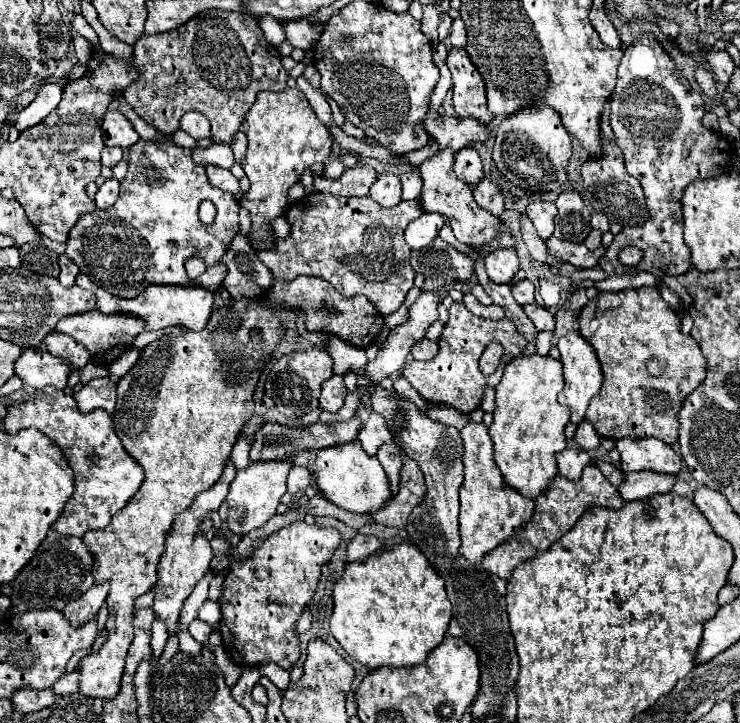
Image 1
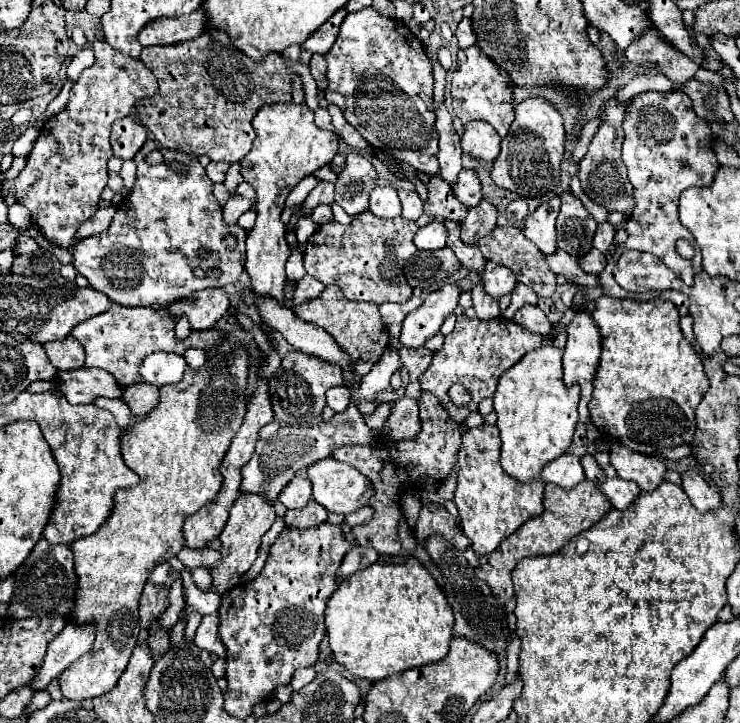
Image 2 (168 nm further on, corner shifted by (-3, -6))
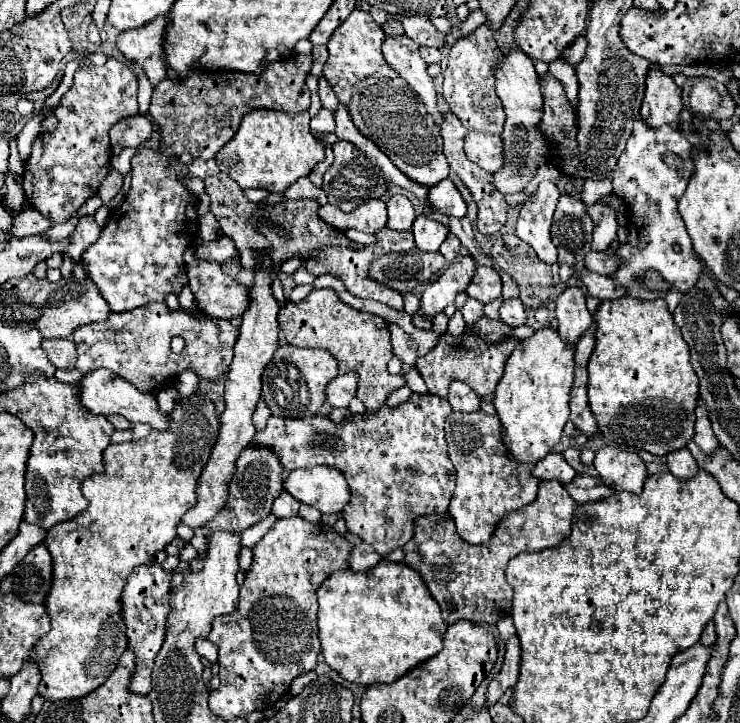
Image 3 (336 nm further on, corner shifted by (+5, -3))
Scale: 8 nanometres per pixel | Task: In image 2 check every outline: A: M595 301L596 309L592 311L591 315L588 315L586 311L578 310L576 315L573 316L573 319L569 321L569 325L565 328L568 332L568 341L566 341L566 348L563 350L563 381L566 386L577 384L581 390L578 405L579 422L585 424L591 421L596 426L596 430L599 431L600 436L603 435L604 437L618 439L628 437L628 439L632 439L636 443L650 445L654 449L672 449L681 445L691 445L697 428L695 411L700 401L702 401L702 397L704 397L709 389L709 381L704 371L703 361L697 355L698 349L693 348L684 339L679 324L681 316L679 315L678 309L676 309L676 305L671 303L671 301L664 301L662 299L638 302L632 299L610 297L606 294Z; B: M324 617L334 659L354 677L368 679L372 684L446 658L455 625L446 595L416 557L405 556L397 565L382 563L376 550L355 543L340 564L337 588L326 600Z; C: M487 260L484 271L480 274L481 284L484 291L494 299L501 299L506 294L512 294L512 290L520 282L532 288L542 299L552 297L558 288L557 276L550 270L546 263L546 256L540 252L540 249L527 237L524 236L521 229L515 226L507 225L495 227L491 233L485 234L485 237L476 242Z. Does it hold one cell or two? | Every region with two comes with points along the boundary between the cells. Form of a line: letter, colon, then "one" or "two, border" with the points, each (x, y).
A: two, border (591, 315), (601, 340), (600, 354), (592, 379), (591, 397), (587, 402), (591, 420)
B: two, border (379, 558), (372, 564), (357, 569), (337, 584)
C: two, border (487, 261), (497, 262), (508, 268), (517, 281)

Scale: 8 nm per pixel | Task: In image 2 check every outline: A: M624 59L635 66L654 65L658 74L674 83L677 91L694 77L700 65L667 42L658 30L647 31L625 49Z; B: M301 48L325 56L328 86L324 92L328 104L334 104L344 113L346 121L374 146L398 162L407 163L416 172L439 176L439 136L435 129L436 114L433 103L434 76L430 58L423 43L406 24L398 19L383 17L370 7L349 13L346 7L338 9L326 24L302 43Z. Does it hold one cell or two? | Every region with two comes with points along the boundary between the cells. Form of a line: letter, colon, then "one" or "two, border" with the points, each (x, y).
A: one
B: two, border (348, 12), (341, 22), (337, 37), (325, 55)

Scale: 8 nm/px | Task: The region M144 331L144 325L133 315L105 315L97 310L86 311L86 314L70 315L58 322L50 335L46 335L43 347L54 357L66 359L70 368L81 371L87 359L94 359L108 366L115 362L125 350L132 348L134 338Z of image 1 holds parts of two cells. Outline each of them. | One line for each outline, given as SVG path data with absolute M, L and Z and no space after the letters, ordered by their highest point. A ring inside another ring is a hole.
M97 310L86 311L86 314L70 315L62 318L54 328L56 333L64 333L82 343L91 354L91 359L108 366L115 362L125 350L132 348L134 338L144 331L144 325L133 315L105 315Z
M55 330L50 335L46 335L43 347L49 350L54 357L66 359L70 368L74 370L81 371L87 359L91 358L91 354L82 343L75 341L67 334L56 333Z

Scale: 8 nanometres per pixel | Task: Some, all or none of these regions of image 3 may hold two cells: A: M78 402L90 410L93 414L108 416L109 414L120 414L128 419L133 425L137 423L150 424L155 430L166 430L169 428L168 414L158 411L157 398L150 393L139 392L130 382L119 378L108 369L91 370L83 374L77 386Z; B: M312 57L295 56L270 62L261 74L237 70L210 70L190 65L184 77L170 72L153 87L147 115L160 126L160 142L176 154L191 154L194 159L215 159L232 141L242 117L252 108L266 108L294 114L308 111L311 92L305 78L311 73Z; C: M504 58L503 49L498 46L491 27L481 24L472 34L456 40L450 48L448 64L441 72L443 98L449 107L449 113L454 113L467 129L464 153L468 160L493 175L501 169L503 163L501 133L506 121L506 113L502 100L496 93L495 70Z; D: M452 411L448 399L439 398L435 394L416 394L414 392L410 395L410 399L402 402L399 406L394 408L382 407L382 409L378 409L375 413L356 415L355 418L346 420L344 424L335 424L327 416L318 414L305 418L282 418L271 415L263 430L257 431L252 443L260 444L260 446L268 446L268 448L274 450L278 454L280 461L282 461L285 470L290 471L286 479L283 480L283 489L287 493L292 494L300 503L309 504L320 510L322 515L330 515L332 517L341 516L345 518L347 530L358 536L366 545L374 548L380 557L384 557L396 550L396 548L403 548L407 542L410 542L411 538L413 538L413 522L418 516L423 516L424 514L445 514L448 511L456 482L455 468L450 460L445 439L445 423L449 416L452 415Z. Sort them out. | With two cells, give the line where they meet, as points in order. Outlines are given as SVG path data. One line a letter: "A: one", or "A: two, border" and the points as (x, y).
A: one
B: one
C: two, border (467, 131), (478, 129), (483, 132), (500, 135)
D: two, border (290, 471), (317, 464), (336, 467), (343, 474), (350, 492), (349, 501), (340, 515)

